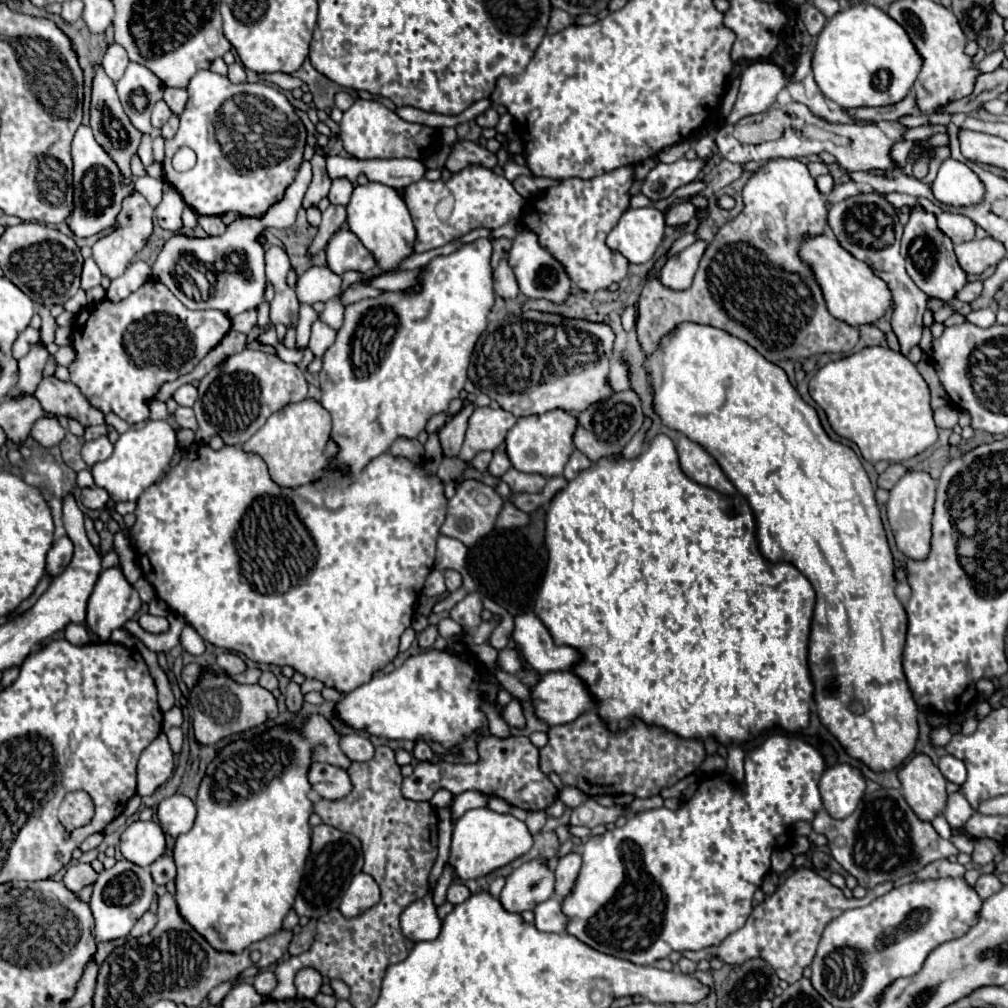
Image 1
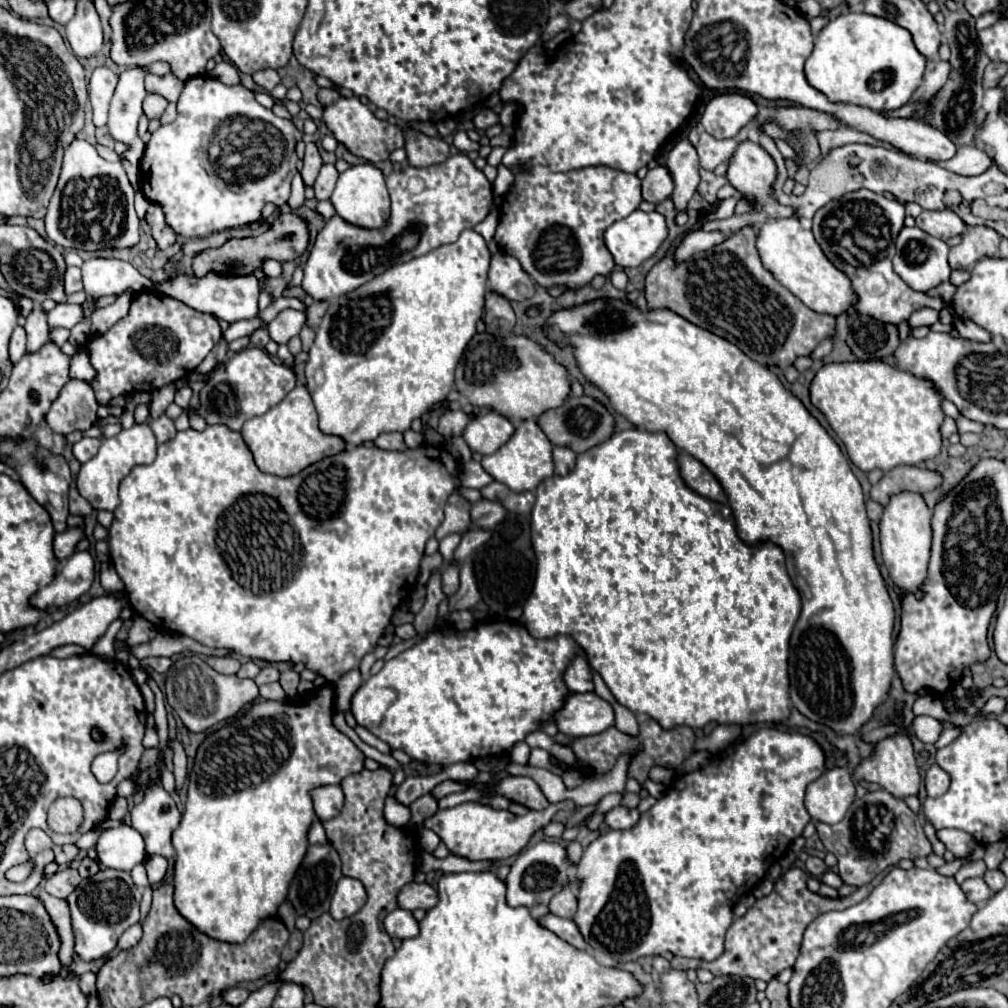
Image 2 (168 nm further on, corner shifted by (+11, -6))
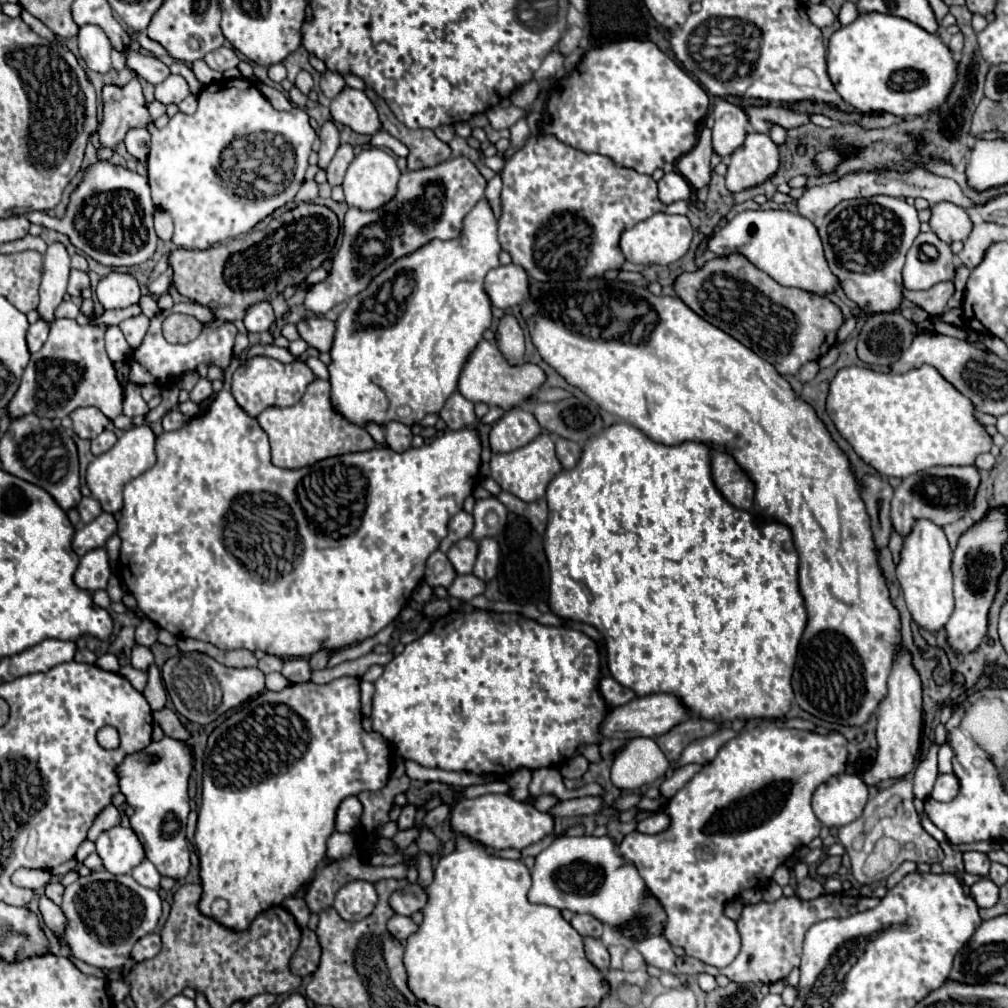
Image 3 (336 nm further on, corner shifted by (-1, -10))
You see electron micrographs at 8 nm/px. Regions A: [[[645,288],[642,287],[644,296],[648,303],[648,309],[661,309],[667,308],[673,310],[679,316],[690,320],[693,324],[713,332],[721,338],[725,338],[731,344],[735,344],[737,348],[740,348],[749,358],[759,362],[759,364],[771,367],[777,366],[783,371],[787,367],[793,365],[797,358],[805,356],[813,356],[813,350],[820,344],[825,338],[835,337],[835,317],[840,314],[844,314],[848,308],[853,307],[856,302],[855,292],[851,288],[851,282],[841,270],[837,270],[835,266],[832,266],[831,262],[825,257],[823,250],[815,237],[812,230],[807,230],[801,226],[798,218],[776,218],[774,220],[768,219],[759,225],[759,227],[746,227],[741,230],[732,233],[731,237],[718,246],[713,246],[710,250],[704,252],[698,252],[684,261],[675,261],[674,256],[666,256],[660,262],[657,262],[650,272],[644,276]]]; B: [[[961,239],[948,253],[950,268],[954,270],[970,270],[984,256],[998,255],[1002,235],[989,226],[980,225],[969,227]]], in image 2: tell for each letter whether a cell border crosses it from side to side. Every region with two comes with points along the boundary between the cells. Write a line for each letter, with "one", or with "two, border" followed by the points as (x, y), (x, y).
A: two, border (755, 228), (755, 248), (763, 267), (807, 306), (834, 317)
B: one

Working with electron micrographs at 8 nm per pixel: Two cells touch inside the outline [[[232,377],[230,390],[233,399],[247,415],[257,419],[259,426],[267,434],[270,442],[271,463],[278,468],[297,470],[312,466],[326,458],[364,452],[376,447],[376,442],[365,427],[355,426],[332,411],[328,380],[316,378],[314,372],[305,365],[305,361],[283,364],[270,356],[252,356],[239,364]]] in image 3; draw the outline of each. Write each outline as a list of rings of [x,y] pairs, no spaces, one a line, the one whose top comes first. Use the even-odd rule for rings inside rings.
[[[262,355],[248,357],[242,361],[232,377],[230,390],[233,399],[247,415],[255,419],[267,408],[286,408],[297,404],[307,386],[316,378],[314,372],[305,365],[305,361],[283,364],[270,356]]]
[[[315,378],[307,386],[301,400],[286,408],[267,408],[257,422],[270,442],[271,463],[278,468],[297,470],[337,455],[364,452],[376,447],[365,427],[355,426],[332,411],[328,380]]]

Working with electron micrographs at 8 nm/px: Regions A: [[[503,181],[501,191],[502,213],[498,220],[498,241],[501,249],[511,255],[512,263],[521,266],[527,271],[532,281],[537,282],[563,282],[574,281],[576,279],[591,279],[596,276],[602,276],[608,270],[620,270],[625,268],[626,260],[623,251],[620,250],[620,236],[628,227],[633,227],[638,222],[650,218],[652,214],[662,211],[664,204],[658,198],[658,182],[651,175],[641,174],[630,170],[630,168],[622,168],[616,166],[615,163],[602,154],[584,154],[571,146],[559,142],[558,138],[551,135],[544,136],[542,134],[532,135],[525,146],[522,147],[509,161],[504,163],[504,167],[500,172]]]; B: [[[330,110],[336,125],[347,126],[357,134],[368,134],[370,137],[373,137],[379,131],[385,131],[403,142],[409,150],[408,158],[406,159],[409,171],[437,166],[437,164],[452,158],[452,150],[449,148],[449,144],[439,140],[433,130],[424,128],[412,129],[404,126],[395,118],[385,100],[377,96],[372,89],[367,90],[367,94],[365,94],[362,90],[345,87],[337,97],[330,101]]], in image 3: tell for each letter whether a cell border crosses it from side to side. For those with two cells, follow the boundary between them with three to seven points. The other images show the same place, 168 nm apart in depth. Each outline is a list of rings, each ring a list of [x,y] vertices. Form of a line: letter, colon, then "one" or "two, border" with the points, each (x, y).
A: one
B: two, border (366, 94), (378, 114), (379, 123), (383, 130)

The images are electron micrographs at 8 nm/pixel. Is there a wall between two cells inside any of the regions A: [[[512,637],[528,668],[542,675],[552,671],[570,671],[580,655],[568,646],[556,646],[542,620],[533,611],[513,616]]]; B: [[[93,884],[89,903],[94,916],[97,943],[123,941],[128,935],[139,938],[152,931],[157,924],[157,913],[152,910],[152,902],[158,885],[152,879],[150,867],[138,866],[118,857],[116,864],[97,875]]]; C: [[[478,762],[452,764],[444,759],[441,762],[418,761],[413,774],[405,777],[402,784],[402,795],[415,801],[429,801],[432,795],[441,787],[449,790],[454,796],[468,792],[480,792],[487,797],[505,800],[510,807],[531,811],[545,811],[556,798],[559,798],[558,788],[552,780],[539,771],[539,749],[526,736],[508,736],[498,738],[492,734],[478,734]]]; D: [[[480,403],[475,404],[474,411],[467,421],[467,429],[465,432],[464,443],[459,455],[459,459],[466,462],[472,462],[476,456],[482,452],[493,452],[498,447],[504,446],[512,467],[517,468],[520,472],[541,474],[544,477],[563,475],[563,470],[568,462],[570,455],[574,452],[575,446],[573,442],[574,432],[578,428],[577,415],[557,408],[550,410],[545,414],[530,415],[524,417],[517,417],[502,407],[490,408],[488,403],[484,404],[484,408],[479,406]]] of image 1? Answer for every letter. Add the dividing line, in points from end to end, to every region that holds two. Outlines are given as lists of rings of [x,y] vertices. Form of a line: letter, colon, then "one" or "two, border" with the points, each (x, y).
A: one
B: two, border (151, 910), (147, 910), (133, 924), (129, 931), (130, 934)
C: one
D: two, border (519, 417), (505, 435), (504, 445)

